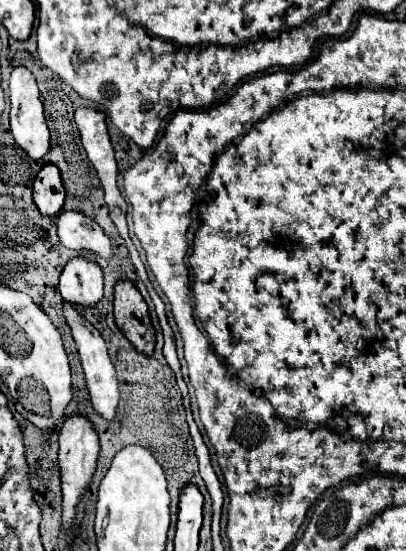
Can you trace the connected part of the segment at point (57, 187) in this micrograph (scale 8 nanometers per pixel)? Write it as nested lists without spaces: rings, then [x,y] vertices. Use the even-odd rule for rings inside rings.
[[[45,164],[33,182],[33,200],[43,216],[53,216],[63,208],[65,188],[57,166]]]

